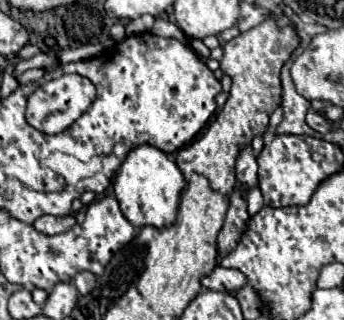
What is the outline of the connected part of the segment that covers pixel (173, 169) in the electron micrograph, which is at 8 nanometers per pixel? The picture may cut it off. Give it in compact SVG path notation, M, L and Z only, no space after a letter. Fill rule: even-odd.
M141 144L135 146L129 154L127 160L123 160L117 176L115 176L115 196L119 200L123 216L135 226L171 226L177 216L177 206L179 206L179 196L185 186L183 174L177 168L175 162L167 158L165 152L161 152L155 146Z

